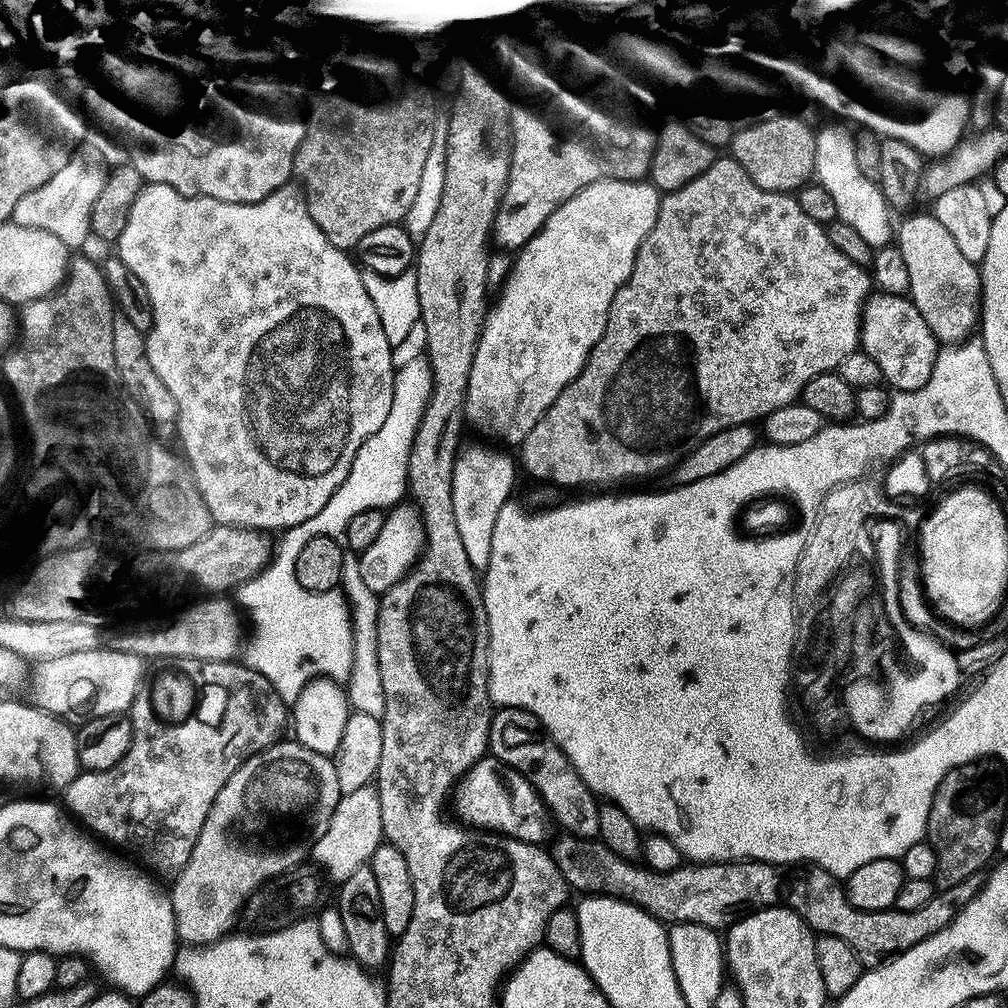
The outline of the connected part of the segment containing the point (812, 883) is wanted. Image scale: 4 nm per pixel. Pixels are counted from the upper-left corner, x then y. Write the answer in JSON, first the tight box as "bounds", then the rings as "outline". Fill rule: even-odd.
{"bounds":[786,866,984,970],"outline":[[[819,866],[811,869],[812,876],[805,880],[792,880],[788,884],[786,903],[798,914],[802,914],[805,922],[813,932],[838,938],[838,942],[846,942],[850,950],[858,958],[861,969],[875,970],[886,962],[890,962],[900,952],[905,952],[914,942],[926,938],[934,929],[946,926],[954,918],[960,906],[982,886],[984,873],[978,871],[959,880],[956,884],[945,884],[939,889],[930,902],[930,906],[922,906],[922,910],[901,910],[895,906],[873,911],[871,908],[860,908],[848,893],[848,885],[836,873]]]}

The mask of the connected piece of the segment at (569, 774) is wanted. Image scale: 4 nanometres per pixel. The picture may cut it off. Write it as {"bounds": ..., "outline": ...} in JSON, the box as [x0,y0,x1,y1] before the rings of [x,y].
{"bounds":[490,708,604,840],"outline":[[[521,708],[501,711],[490,724],[490,748],[499,760],[510,766],[510,770],[521,776],[539,807],[541,804],[555,823],[578,838],[600,840],[604,812],[601,800],[593,794],[590,786],[586,786],[586,782],[582,782],[578,770],[570,766],[570,758],[566,758],[556,739],[541,727],[537,716]]]}

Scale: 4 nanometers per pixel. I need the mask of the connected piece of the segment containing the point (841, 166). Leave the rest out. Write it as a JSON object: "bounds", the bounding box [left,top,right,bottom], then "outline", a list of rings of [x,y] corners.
{"bounds":[820,128,902,254],"outline":[[[844,128],[824,132],[820,150],[822,184],[830,190],[830,194],[834,194],[841,221],[854,226],[854,230],[858,230],[858,234],[862,234],[862,238],[866,238],[866,242],[870,242],[870,246],[874,246],[882,254],[899,249],[902,222],[896,217],[894,210],[890,210],[890,202],[880,189],[879,179],[862,170],[862,164],[858,162],[858,154],[854,150],[852,132]]]}

